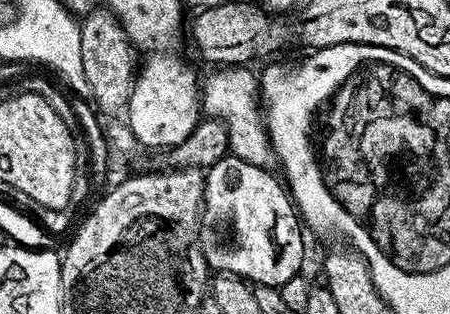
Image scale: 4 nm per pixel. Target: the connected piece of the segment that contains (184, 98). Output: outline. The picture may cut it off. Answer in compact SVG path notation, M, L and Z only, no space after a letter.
M151 56L134 81L131 100L125 109L125 123L136 141L147 148L166 150L182 142L183 120L195 122L201 116L201 96L187 88L187 68L175 56Z

